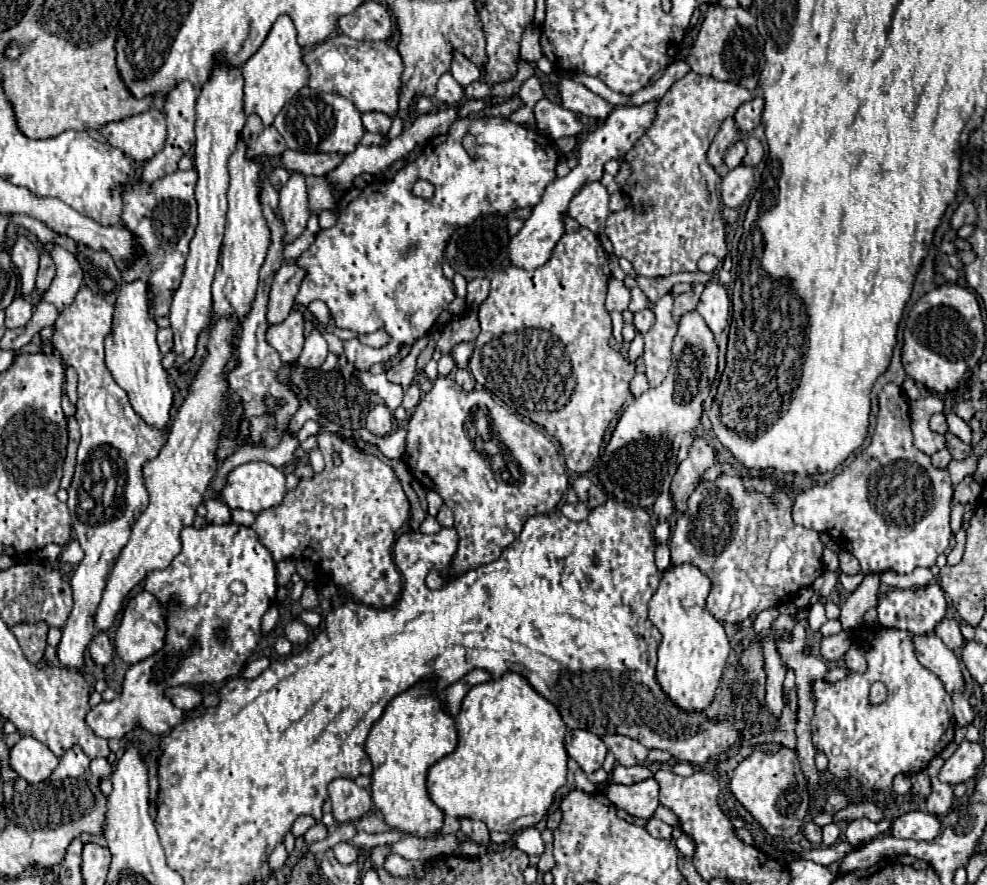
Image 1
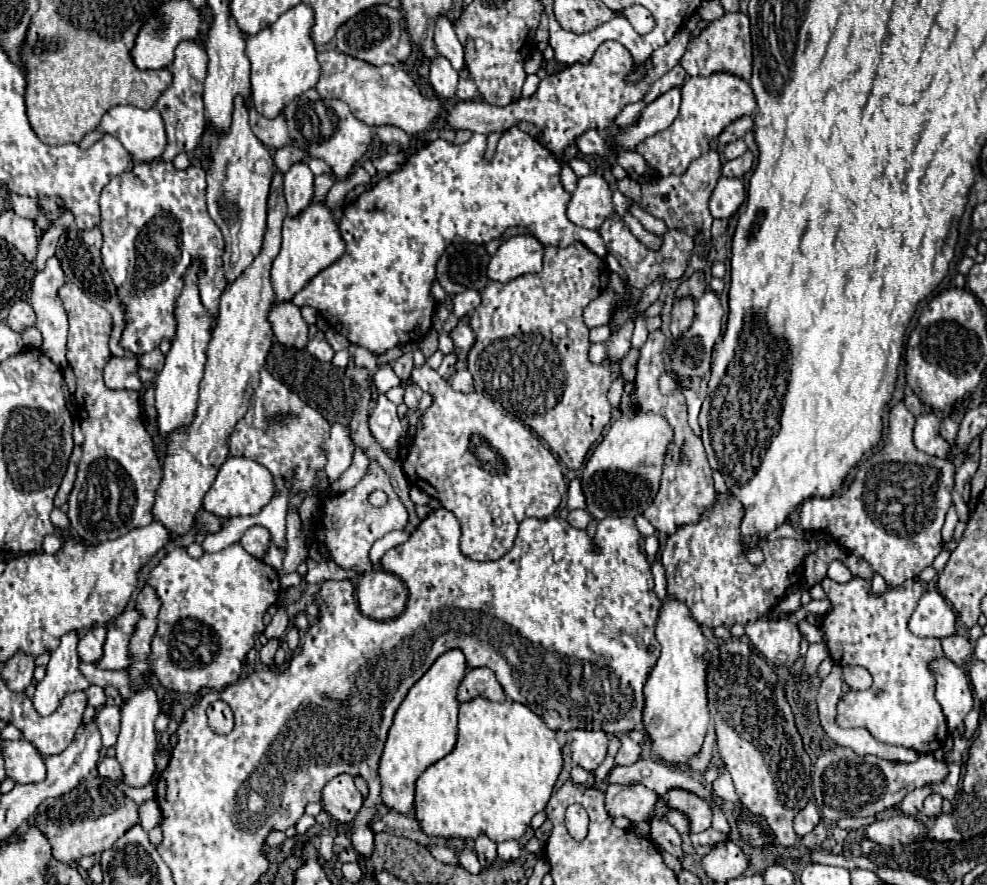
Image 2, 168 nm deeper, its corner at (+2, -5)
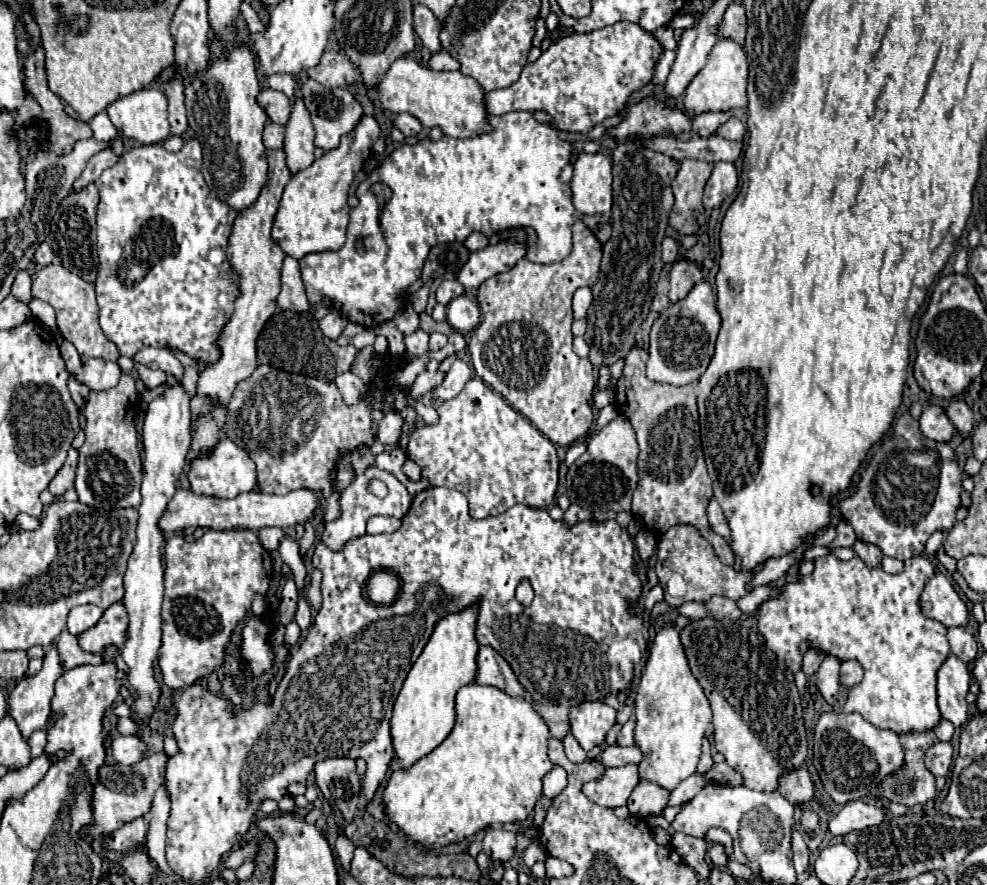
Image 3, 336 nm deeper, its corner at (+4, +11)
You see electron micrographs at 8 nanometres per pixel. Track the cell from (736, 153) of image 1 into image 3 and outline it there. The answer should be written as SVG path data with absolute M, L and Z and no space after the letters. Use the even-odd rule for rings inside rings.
M732 116L724 126L720 126L720 130L718 130L718 134L722 136L722 138L728 138L728 140L742 140L744 138L744 132L746 132L746 128L744 128L744 124L736 118L736 116Z

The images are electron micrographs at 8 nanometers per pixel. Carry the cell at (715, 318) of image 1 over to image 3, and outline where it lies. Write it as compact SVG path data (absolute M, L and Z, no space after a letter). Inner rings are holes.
M698 282L684 300L672 304L660 314L650 332L650 360L648 378L674 386L684 386L700 378L714 354L714 342L720 330L720 316L716 312L716 296L708 282Z

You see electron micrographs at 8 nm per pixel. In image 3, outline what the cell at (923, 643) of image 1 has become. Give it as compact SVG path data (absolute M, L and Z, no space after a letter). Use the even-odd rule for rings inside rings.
M950 654L938 670L938 708L942 718L952 722L956 728L968 722L968 686L968 666L960 658Z

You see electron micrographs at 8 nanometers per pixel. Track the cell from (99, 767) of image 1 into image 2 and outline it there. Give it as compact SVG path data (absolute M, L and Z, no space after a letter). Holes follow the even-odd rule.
M106 756L106 758L98 764L98 772L100 772L100 776L110 778L110 780L122 780L122 768L120 768L120 764L118 764L116 758Z

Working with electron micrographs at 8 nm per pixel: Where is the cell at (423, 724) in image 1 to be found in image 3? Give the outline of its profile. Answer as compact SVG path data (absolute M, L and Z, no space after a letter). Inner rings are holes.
M466 608L458 614L444 616L436 624L420 658L408 672L402 690L394 702L394 712L390 720L390 734L394 756L402 770L410 768L414 762L424 758L436 746L440 746L454 728L454 696L456 692L474 682L476 676L476 652L478 644L474 640L476 608Z

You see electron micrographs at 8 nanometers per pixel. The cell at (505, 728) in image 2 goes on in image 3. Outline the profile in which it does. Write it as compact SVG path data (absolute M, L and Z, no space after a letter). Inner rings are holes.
M472 682L456 694L456 726L448 738L436 750L420 758L412 768L392 772L384 790L388 818L400 826L408 838L424 846L446 846L492 824L520 824L530 816L538 796L542 794L542 778L552 770L548 758L550 738L550 730L532 700L514 698L494 686Z

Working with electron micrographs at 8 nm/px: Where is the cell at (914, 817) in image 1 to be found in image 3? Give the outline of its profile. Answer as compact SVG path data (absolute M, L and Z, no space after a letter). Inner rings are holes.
M862 800L848 802L832 820L830 832L834 836L844 836L854 830L866 830L870 826L878 826L884 822L884 810L880 804L868 804Z

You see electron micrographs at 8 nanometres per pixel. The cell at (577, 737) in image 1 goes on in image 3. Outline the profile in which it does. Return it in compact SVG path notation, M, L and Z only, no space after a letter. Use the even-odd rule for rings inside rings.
M584 702L570 710L570 732L588 752L604 744L606 732L616 724L616 710L604 702Z

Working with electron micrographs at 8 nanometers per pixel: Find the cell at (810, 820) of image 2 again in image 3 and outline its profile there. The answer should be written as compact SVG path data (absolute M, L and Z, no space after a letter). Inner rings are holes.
M798 768L796 772L790 772L788 776L784 776L784 784L780 784L778 792L794 806L810 802L814 798L814 786L808 770Z

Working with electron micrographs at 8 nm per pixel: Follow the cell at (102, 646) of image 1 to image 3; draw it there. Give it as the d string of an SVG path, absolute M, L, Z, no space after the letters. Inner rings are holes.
M92 604L76 606L68 614L68 632L72 636L80 636L82 632L90 630L92 626L96 626L100 618L102 618L102 610L100 608L92 606Z

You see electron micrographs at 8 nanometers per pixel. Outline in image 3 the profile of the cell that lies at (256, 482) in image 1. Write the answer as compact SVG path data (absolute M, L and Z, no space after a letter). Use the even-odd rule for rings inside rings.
M224 438L216 446L216 450L210 454L210 458L192 460L188 482L190 482L190 490L196 494L216 496L216 498L232 498L242 492L252 492L256 488L256 466L252 464L246 450L238 448L230 438Z

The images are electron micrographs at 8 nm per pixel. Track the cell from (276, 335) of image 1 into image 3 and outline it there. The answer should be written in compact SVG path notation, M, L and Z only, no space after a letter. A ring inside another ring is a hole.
M290 256L284 258L282 266L282 280L280 280L280 294L278 294L278 308L290 310L290 312L308 312L310 302L306 300L304 284L300 280L300 268L298 262Z

